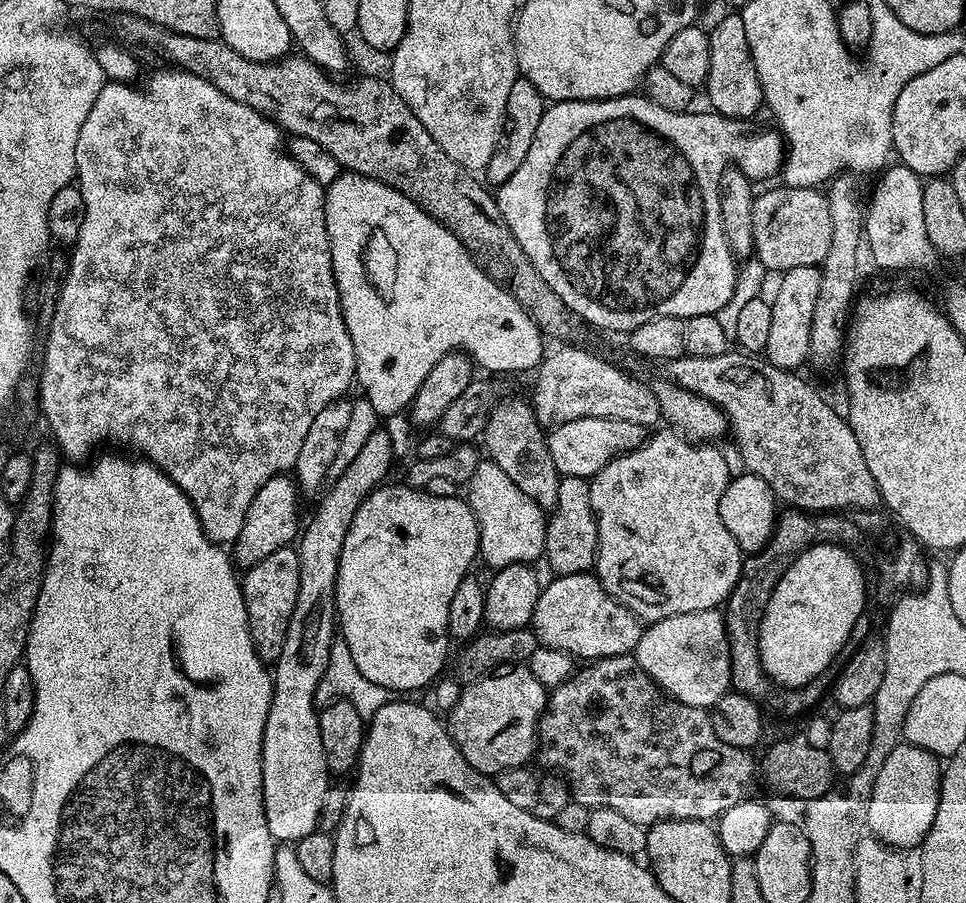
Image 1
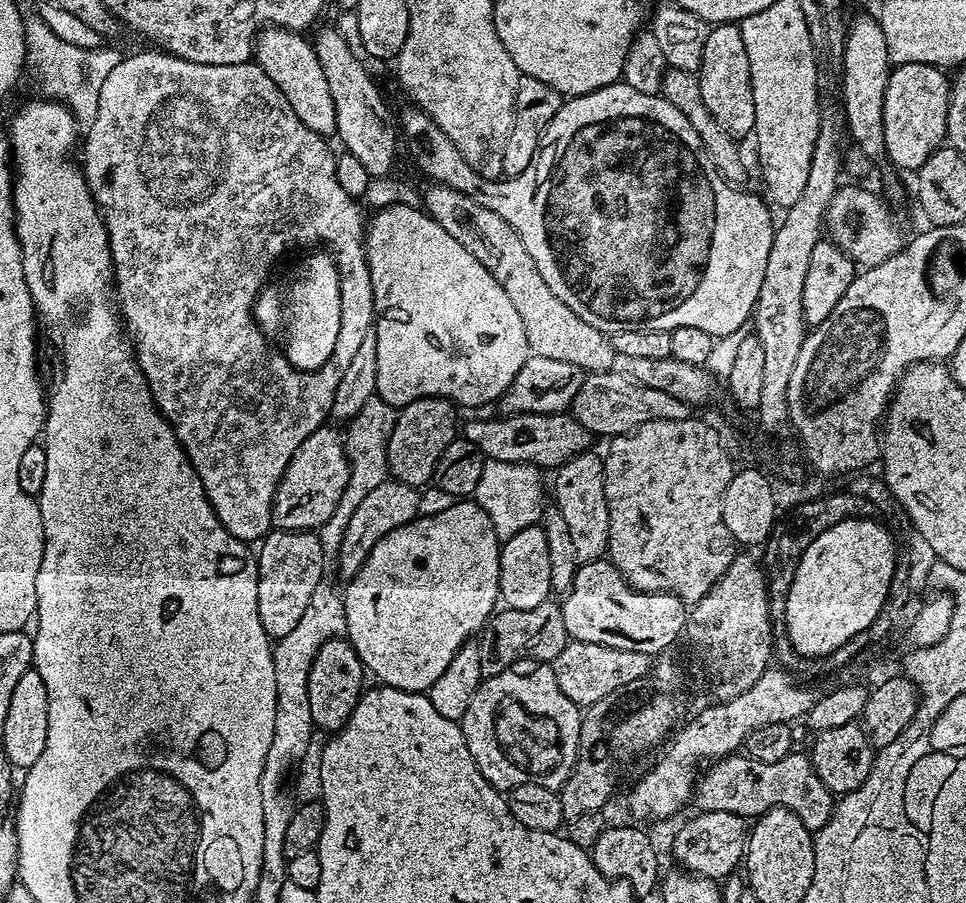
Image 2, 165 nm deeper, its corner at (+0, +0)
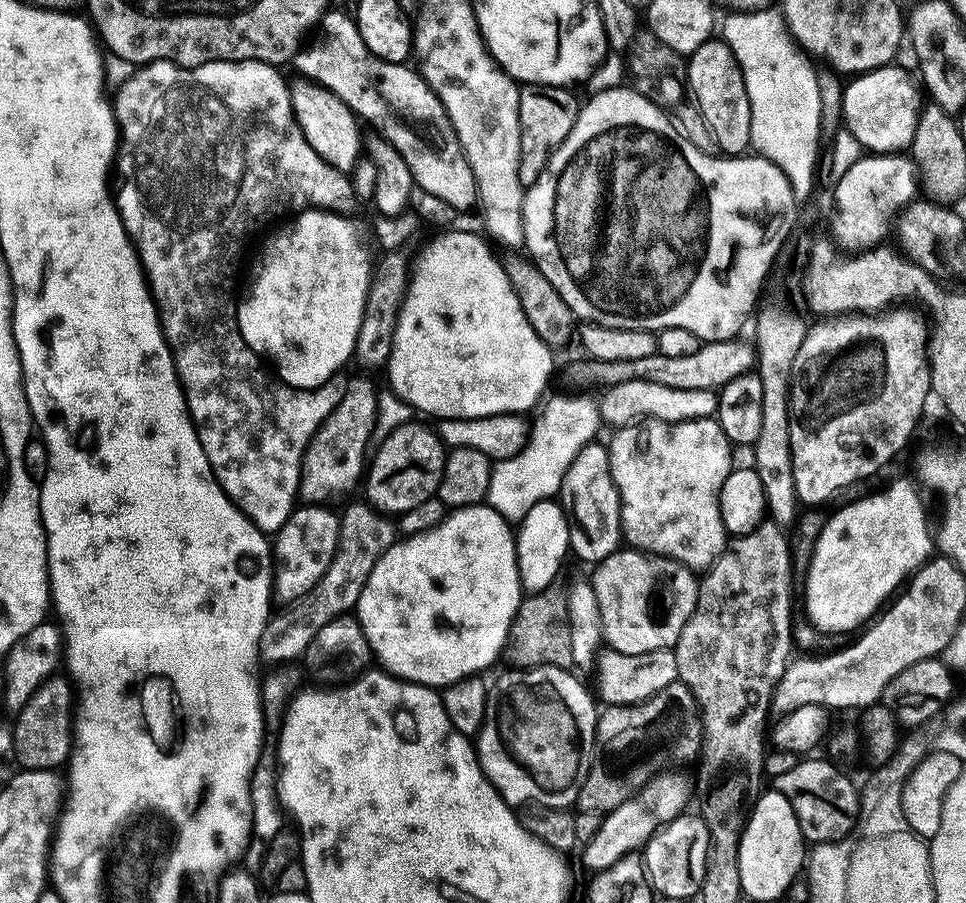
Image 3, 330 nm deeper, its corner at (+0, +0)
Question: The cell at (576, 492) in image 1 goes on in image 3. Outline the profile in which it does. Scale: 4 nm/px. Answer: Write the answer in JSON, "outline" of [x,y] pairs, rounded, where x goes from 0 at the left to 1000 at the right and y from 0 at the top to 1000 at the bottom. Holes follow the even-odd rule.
{"outline":[[[624,491],[608,492],[598,507],[590,512],[590,520],[586,520],[586,529],[582,529],[579,554],[588,579],[588,606],[593,617],[620,622],[643,606],[642,548],[631,525],[631,507]]]}

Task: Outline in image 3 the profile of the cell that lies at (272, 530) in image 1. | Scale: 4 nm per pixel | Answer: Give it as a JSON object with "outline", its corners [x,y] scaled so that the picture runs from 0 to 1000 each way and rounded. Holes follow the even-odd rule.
{"outline":[[[369,416],[357,424],[357,435],[346,450],[331,475],[323,484],[315,501],[315,511],[311,514],[310,553],[316,559],[339,559],[348,548],[356,549],[369,535],[374,535],[379,518],[377,499],[381,496],[381,486],[386,486],[389,476],[389,455],[391,454],[391,429],[381,416]]]}

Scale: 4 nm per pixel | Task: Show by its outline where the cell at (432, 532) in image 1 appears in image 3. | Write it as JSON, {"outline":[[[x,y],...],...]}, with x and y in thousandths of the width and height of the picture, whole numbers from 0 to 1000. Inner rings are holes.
{"outline":[[[504,557],[488,558],[465,566],[453,583],[403,604],[379,640],[366,681],[396,743],[411,753],[459,764],[476,753],[501,746],[497,744],[503,743],[517,726],[519,730],[539,663],[534,596],[527,577],[520,575]]]}

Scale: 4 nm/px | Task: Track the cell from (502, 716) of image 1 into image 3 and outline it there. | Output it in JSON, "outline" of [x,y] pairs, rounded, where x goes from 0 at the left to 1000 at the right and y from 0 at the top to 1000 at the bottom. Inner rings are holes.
{"outline":[[[573,738],[526,742],[526,745],[513,759],[511,756],[508,759],[503,791],[497,805],[497,813],[492,816],[491,827],[497,844],[497,852],[501,855],[502,862],[513,872],[518,883],[528,893],[535,893],[534,890],[555,890],[551,893],[559,897],[588,897],[600,885],[600,876],[607,866],[609,854],[613,847],[613,833],[617,829],[619,783],[617,784],[616,777],[613,776],[612,769],[605,763],[604,755],[598,750],[591,749],[592,746],[587,740],[575,740]]]}

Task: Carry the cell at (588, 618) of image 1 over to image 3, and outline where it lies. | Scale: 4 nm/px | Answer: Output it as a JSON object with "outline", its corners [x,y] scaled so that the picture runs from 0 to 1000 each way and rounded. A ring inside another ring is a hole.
{"outline":[[[639,609],[616,626],[617,635],[611,639],[615,658],[619,662],[619,676],[623,684],[623,698],[628,717],[644,724],[669,724],[673,720],[699,719],[706,702],[706,693],[714,684],[720,670],[723,638],[709,625],[697,623],[696,633],[687,635],[688,621],[678,614],[661,609]]]}

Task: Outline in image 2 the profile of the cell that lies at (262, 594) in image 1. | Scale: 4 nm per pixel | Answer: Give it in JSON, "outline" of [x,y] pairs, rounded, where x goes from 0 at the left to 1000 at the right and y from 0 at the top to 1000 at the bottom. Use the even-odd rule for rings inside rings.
{"outline":[[[278,588],[267,607],[267,684],[283,710],[303,698],[313,685],[325,649],[335,633],[330,592],[321,589]],[[270,606],[270,607],[269,607]],[[269,607],[269,611],[268,611]]]}

